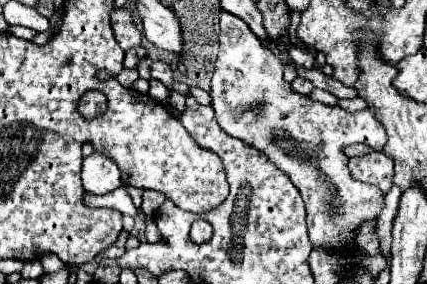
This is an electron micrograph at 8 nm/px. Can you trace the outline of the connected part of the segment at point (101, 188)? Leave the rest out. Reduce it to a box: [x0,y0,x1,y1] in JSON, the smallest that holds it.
[82,152,122,194]

